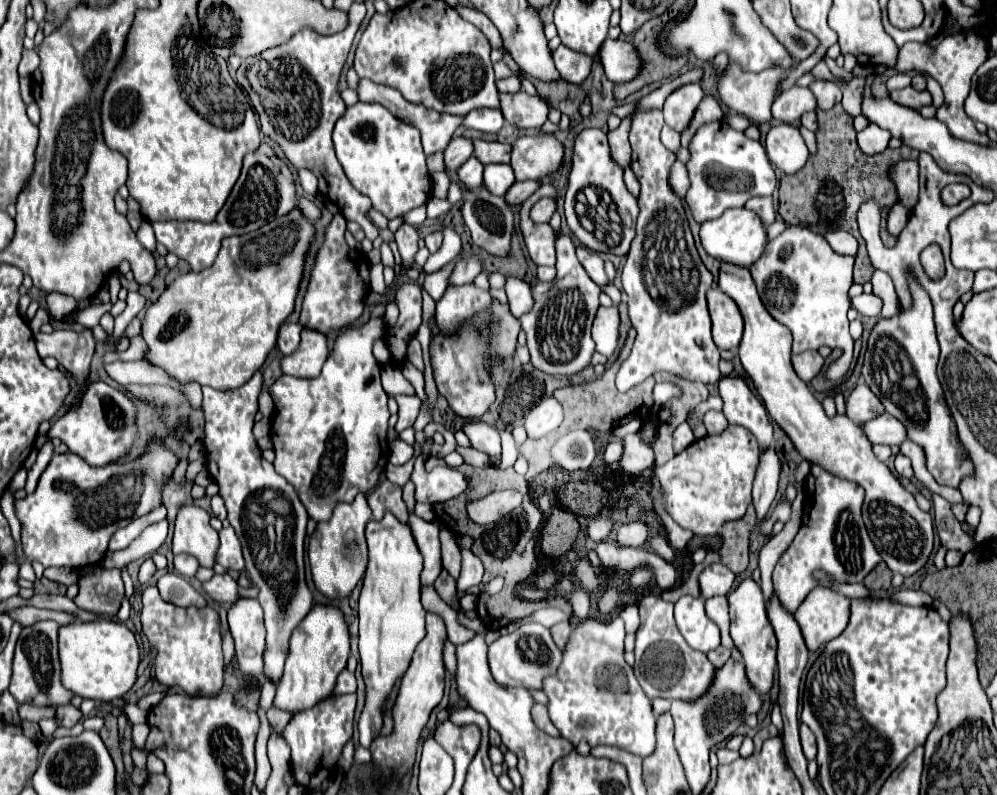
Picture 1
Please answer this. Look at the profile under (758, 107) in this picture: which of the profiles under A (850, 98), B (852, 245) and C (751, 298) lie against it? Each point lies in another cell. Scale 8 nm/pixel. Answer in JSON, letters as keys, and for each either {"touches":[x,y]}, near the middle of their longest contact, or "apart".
{"A":"apart","B":"apart","C":"apart"}

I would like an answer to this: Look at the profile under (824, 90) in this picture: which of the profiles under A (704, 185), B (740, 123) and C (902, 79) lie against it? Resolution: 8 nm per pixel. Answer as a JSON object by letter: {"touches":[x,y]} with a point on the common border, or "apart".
{"A":"apart","B":"apart","C":"apart"}

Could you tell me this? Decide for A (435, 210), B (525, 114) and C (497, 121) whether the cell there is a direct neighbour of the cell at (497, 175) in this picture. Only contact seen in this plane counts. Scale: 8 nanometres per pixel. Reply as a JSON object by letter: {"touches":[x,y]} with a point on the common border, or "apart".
{"A":"apart","B":"apart","C":"apart"}

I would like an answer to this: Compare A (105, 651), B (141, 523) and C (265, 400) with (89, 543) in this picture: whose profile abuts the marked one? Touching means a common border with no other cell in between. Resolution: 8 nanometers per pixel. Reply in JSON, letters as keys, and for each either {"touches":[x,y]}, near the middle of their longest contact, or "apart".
{"A":"apart","B":{"touches":[129,523]},"C":"apart"}

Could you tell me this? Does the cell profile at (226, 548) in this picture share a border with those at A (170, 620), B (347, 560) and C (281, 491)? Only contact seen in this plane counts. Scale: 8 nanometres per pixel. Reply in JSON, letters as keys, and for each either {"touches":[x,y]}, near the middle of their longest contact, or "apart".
{"A":"apart","B":"apart","C":{"touches":[241,547]}}

